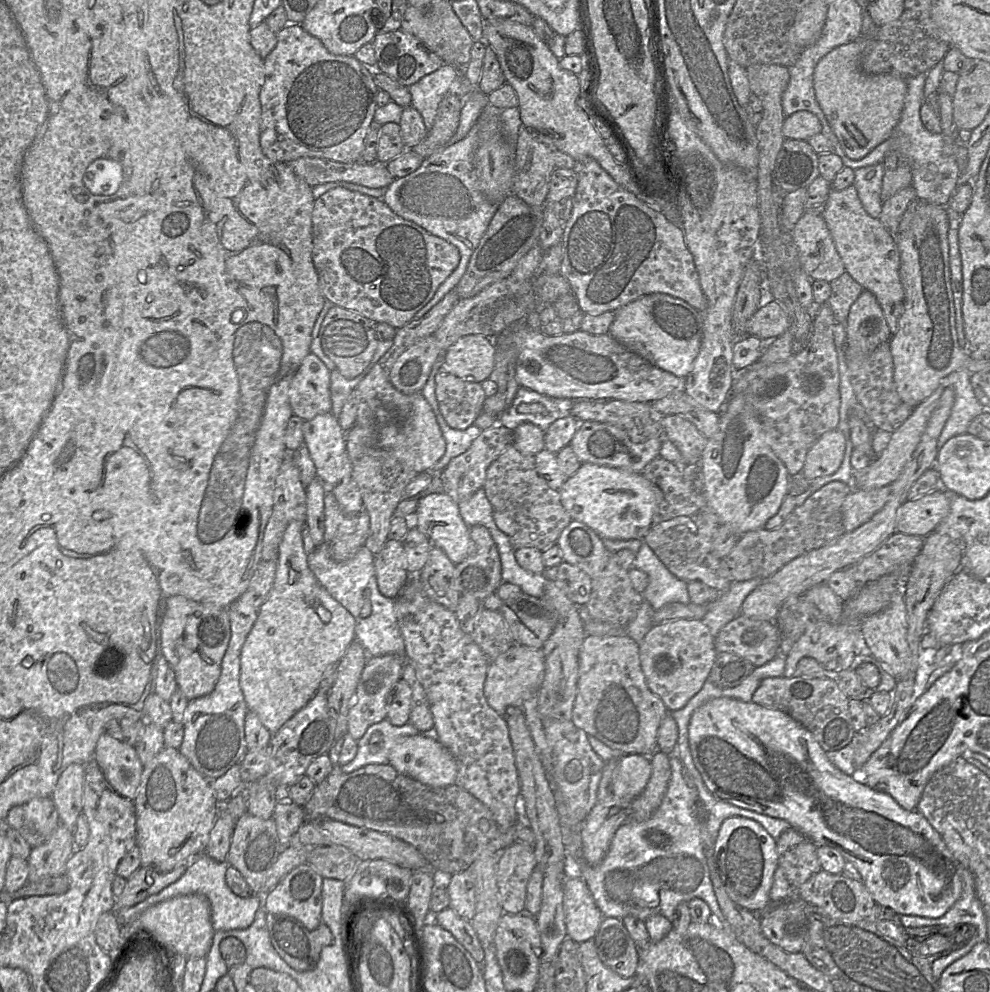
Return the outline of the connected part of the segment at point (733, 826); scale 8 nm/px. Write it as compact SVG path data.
M737 816L723 820L714 842L713 860L721 885L733 902L757 913L773 903L769 893L778 867L776 840L759 823Z

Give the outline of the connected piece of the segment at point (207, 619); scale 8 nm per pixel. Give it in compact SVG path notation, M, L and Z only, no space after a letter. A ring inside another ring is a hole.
M184 596L167 598L159 619L159 652L175 673L177 688L188 701L213 691L231 637L227 608L197 602Z

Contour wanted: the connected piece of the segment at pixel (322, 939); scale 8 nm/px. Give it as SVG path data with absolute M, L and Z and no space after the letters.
M267 913L266 924L274 949L298 972L315 969L323 947L332 944L332 933L323 922L310 931L294 917Z

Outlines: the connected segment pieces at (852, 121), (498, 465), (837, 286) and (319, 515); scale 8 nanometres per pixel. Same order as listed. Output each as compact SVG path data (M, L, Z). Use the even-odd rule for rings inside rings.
M865 38L841 45L823 57L814 71L814 90L819 106L844 152L860 160L888 139L897 126L907 93L906 80L890 73L867 74L860 66Z
M513 444L487 469L484 490L494 511L507 513L518 523L519 530L510 537L514 550L524 547L547 550L557 543L561 532L573 520L562 505L560 492L550 488L537 473L535 456L521 454Z
M846 271L829 283L831 294L827 304L832 310L835 321L839 324L845 324L851 305L862 293L863 287Z
M315 478L306 486L305 526L309 529L315 547L318 547L324 541L324 495L327 487L318 478Z

